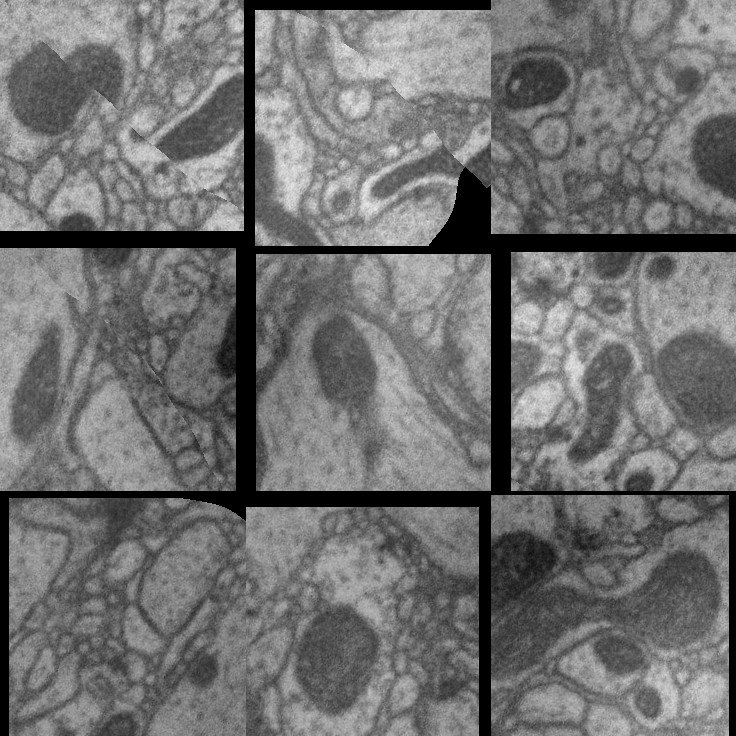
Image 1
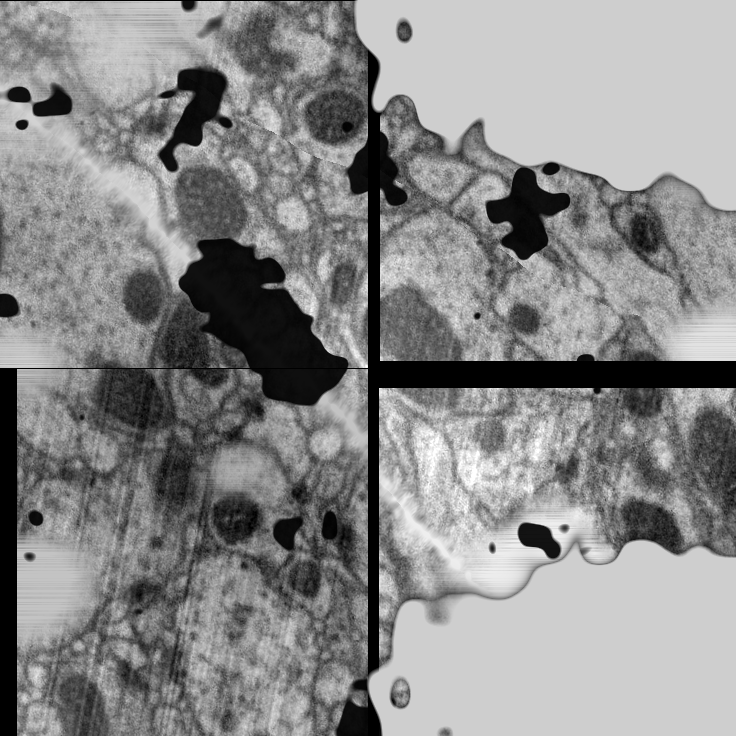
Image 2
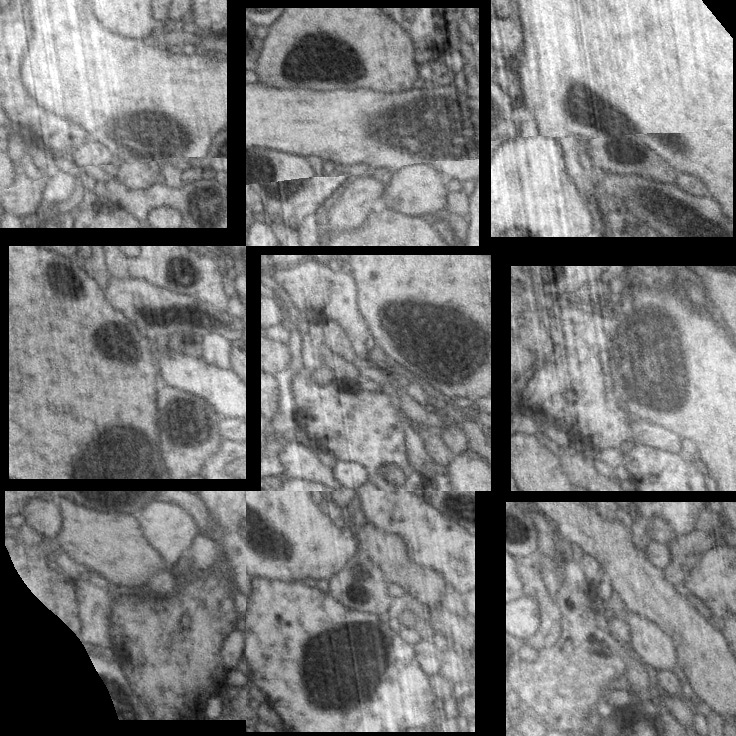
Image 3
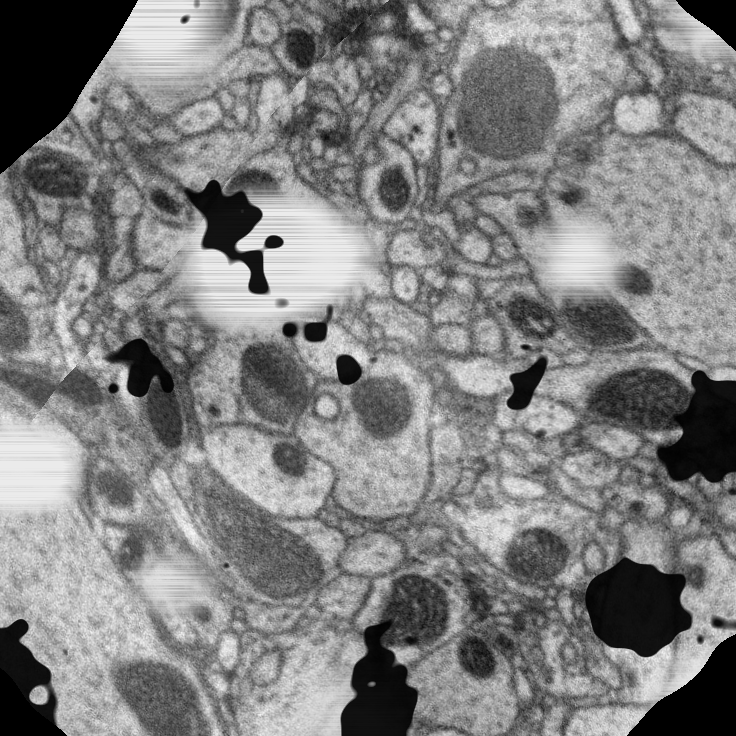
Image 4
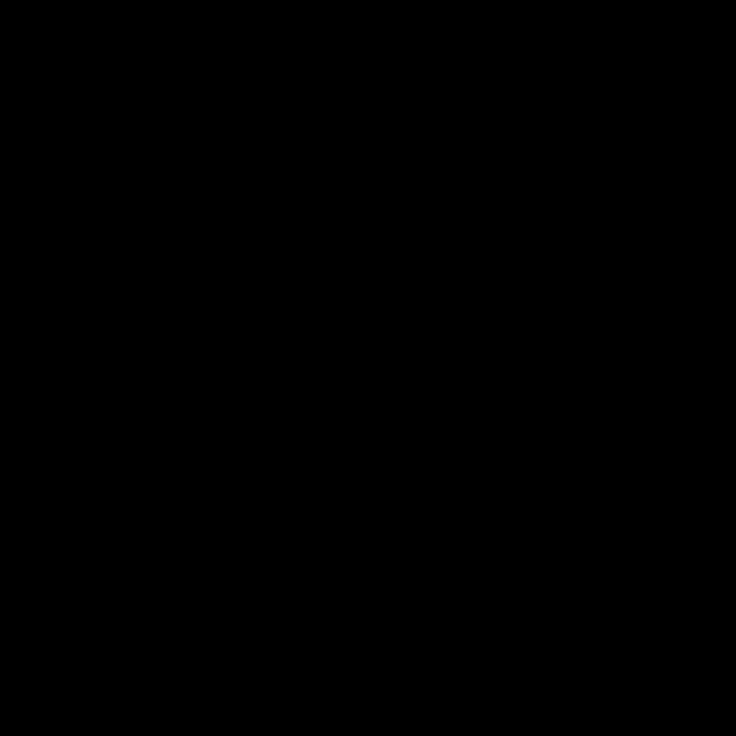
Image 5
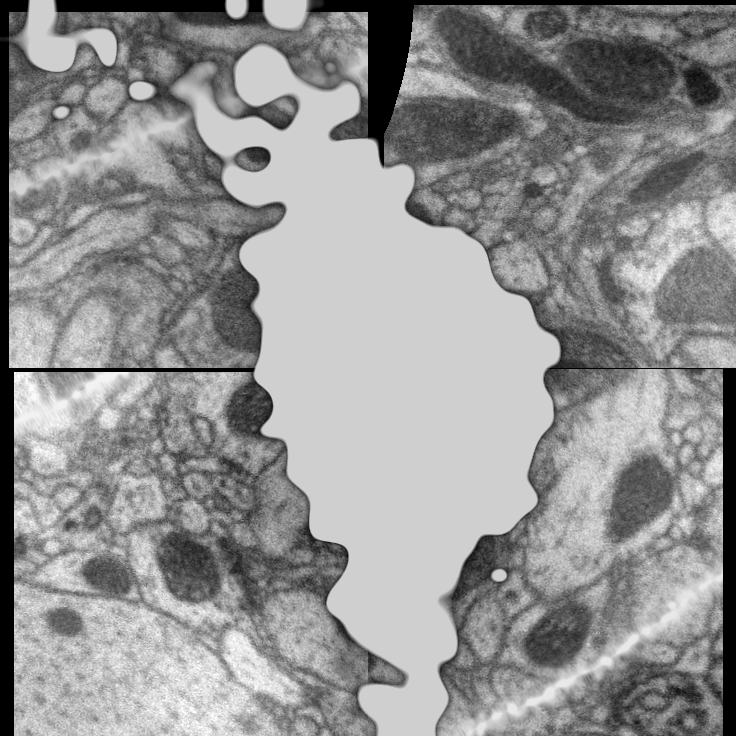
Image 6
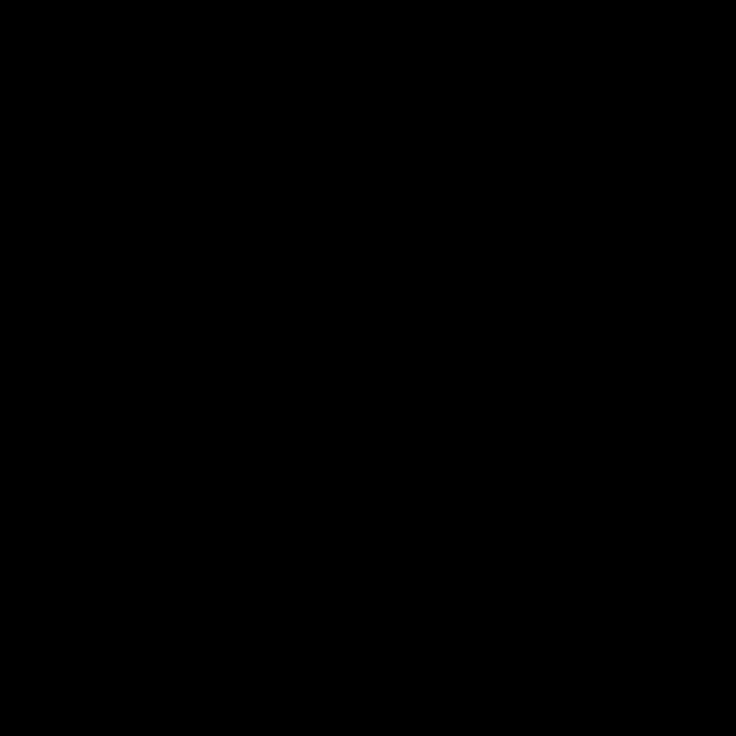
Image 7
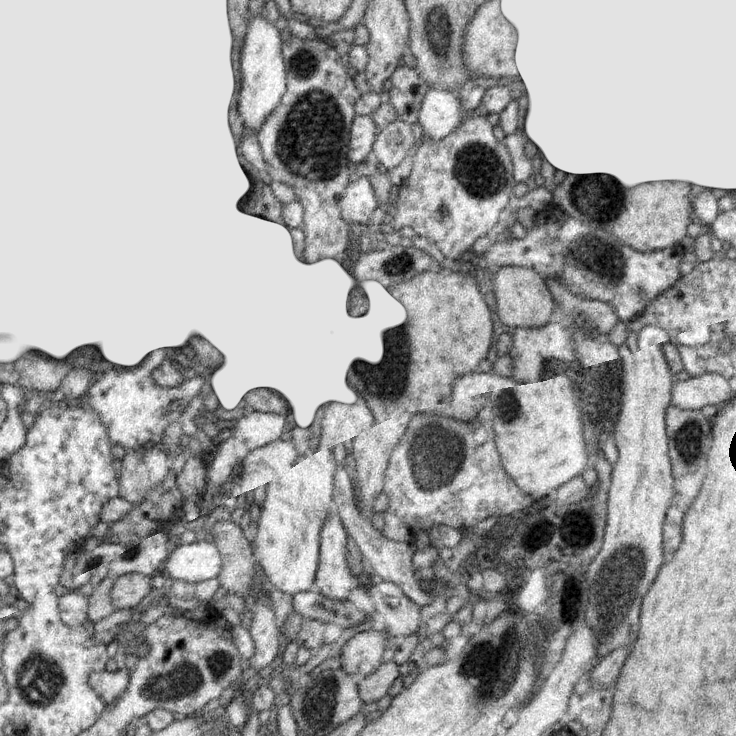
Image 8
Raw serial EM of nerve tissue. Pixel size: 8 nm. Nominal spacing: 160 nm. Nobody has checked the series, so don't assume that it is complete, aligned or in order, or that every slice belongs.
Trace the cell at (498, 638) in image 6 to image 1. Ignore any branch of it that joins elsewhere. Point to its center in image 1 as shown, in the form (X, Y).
(611, 731)

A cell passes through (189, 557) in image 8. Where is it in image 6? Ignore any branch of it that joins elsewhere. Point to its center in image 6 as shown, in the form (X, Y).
(102, 99)

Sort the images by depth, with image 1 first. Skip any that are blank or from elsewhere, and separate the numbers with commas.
1, 3, 2, 8, 4, 6

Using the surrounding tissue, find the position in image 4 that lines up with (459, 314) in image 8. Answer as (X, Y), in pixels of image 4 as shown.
(380, 497)

